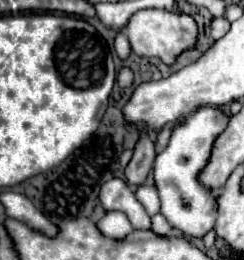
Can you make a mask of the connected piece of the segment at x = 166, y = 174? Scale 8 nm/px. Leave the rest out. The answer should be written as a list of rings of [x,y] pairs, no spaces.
[[[202,106],[174,128],[170,144],[156,156],[154,180],[162,202],[160,212],[178,232],[182,232],[188,238],[202,238],[206,232],[214,228],[218,216],[216,200],[212,192],[202,188],[202,184],[198,182],[198,172],[202,170],[202,166],[210,156],[212,142],[226,128],[226,124],[228,124],[228,116],[224,116],[218,108]]]

